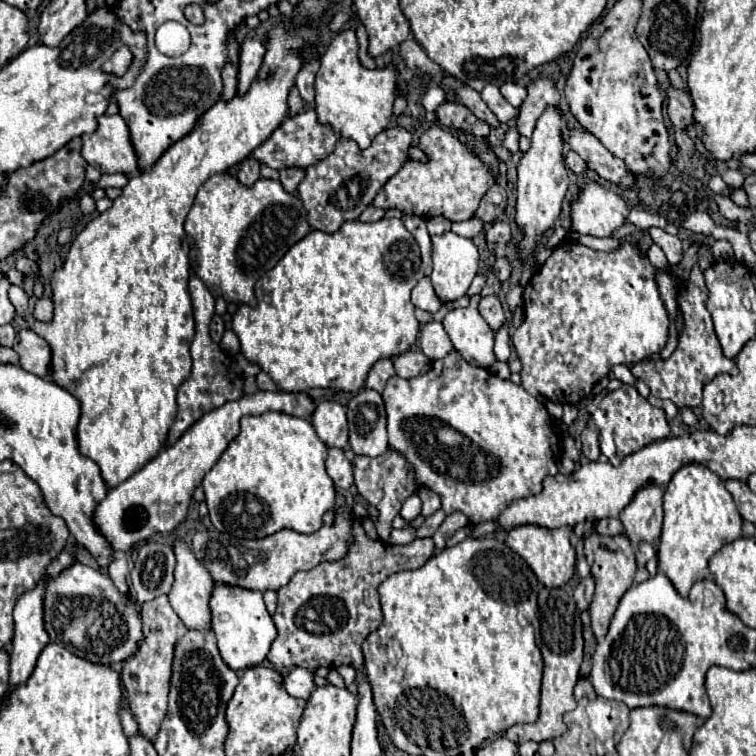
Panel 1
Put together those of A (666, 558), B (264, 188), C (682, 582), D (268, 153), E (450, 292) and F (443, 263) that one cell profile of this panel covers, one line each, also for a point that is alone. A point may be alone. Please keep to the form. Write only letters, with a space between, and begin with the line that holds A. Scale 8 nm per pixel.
A C
B
D
E F

